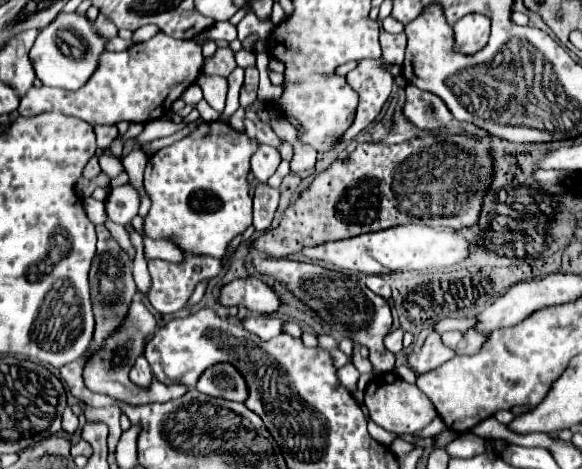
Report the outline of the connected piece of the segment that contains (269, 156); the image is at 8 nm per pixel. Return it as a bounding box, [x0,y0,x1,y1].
[251,143,281,183]

